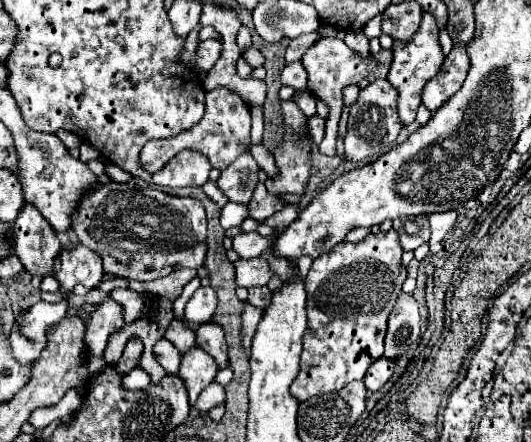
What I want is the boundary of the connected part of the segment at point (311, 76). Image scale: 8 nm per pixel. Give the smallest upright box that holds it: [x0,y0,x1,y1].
[302,37,376,155]

